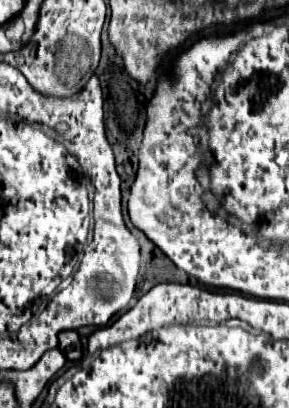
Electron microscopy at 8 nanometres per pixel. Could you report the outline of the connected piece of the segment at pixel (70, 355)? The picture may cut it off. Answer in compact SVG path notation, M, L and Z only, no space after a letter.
M61 331L59 333L59 349L61 349L61 353L65 353L67 359L77 361L83 353L77 331Z

